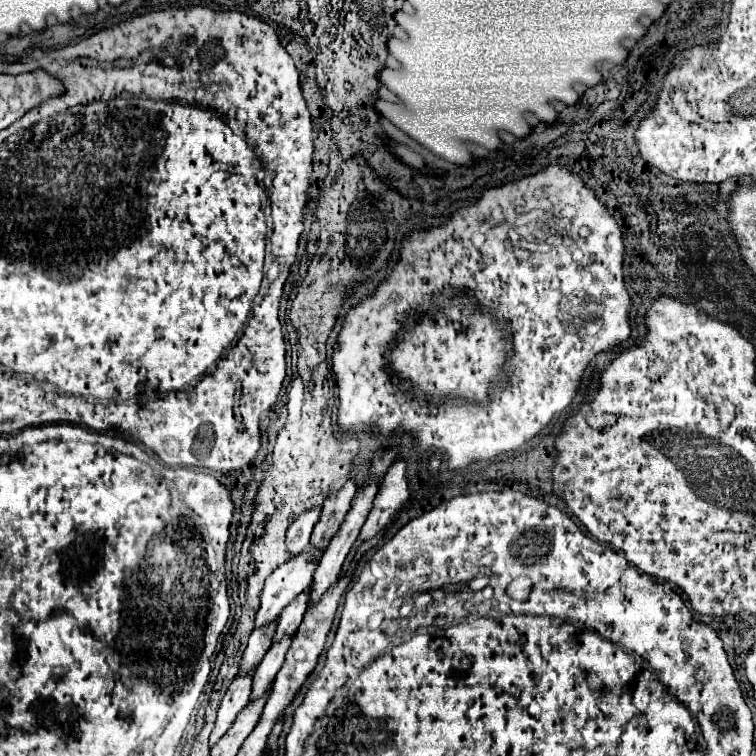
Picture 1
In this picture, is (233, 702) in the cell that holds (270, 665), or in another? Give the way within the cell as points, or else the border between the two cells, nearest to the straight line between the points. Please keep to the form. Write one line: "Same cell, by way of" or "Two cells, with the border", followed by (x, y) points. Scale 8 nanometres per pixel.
Two cells, with the border (251, 701), (250, 697), (253, 691), (253, 680), (255, 677), (255, 670)

